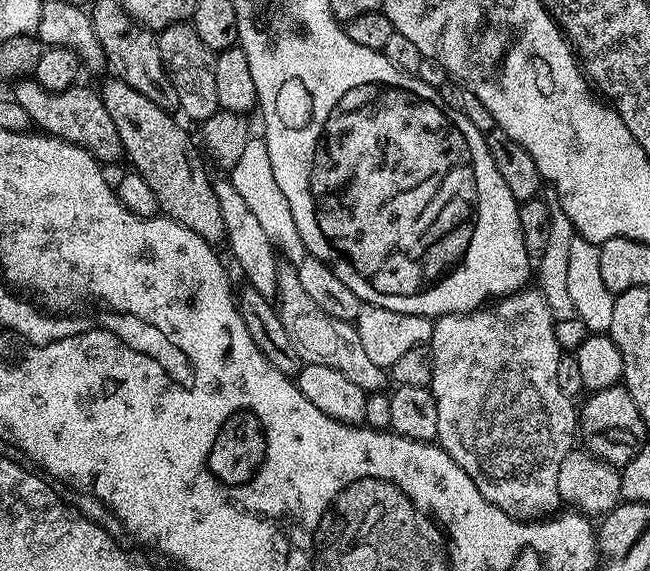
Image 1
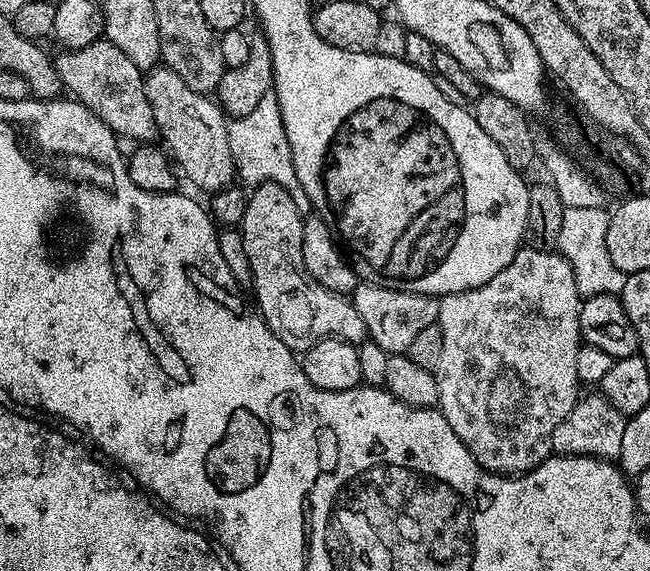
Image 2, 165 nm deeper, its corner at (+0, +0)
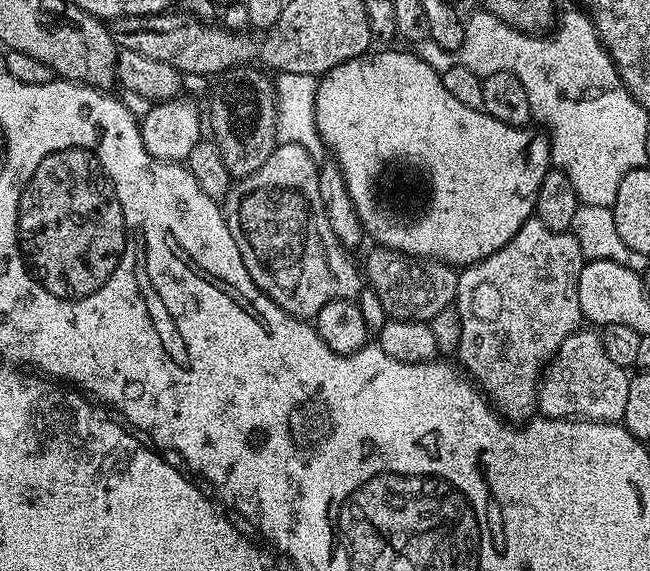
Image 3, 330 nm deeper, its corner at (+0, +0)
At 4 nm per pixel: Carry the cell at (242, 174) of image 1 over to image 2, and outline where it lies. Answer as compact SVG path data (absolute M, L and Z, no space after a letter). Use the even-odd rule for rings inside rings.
M265 95L250 114L229 119L228 137L236 176L244 179L245 185L277 184L287 192L293 194L300 192L298 174L294 174L294 158L290 154L290 142L286 142L286 126L282 126L282 110L275 95Z

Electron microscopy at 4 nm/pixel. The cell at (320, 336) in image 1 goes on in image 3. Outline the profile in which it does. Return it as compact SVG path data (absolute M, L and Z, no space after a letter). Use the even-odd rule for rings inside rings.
M277 143L275 150L254 174L235 181L228 189L228 196L222 201L228 229L234 234L238 254L246 262L250 278L272 301L291 316L315 318L326 302L335 300L356 300L362 287L362 272L352 261L353 253L345 248L334 234L328 213L324 211L320 189L321 169L316 168L313 153L301 144Z

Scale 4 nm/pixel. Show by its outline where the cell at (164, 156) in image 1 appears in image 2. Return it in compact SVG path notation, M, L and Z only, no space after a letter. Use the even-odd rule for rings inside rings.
M106 39L90 42L90 46L64 50L55 57L54 63L65 89L88 109L117 137L152 142L158 133L154 122L154 110L150 110L150 98L146 98L145 73L118 46Z

